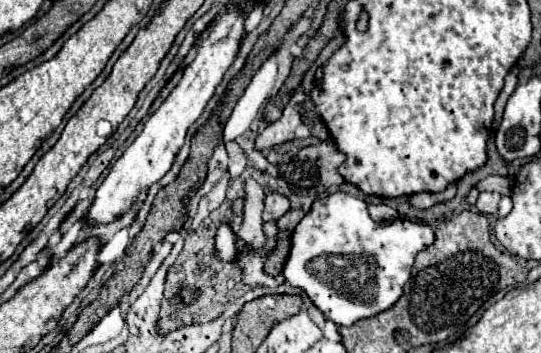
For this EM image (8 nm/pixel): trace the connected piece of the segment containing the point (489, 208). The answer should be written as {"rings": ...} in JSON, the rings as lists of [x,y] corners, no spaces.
{"rings":[[[481,193],[475,207],[477,207],[483,215],[497,213],[497,203],[499,203],[499,199],[501,199],[499,193]]]}

